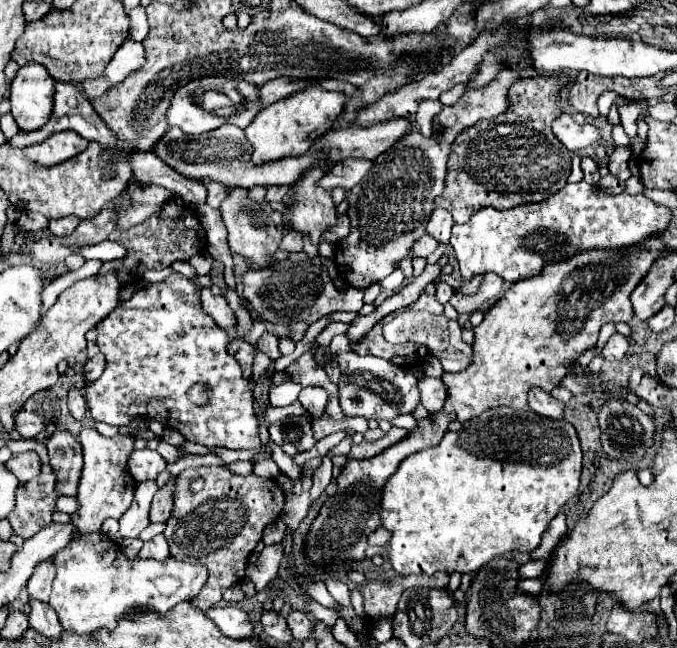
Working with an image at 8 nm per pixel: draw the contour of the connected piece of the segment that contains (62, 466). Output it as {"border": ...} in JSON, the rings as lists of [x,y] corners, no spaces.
{"border":[[[55,431],[53,439],[49,439],[47,443],[47,451],[51,457],[51,467],[57,477],[59,495],[75,497],[83,469],[81,445],[71,437],[71,433]]]}

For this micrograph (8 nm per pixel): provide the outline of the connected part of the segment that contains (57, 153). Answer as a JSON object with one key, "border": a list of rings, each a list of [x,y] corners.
{"border":[[[57,131],[43,143],[25,147],[23,153],[27,159],[31,159],[37,165],[53,167],[53,165],[59,165],[59,163],[79,155],[81,151],[87,149],[87,145],[89,145],[89,141],[73,131]]]}

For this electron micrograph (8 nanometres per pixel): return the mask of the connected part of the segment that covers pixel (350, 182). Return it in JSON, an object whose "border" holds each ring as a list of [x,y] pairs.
{"border":[[[347,159],[347,161],[335,163],[319,183],[325,189],[335,189],[335,187],[351,189],[363,179],[363,175],[367,175],[367,171],[371,171],[371,161]]]}

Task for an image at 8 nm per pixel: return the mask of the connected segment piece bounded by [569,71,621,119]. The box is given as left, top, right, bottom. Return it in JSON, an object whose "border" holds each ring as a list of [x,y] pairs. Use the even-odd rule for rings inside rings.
{"border":[[[581,71],[577,75],[577,81],[573,83],[573,87],[569,91],[569,103],[577,111],[597,119],[599,111],[597,111],[597,103],[595,101],[607,89],[617,89],[617,93],[621,95],[621,77],[587,75],[587,71]]]}

